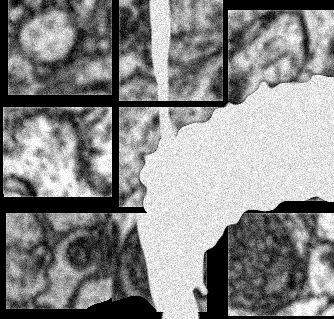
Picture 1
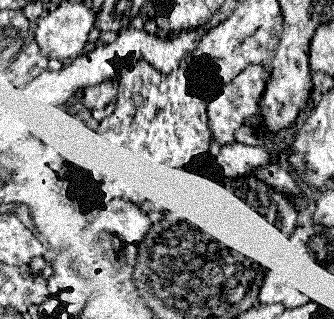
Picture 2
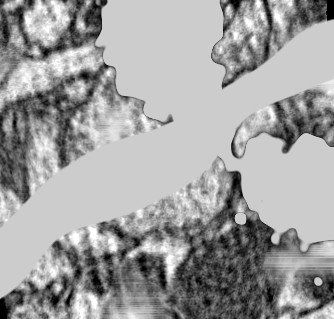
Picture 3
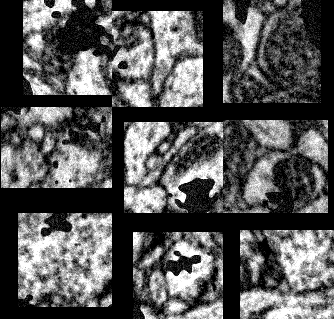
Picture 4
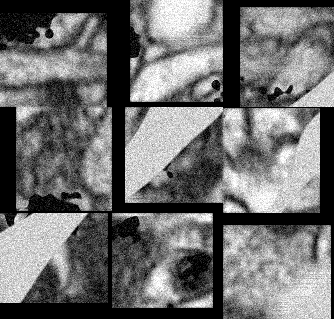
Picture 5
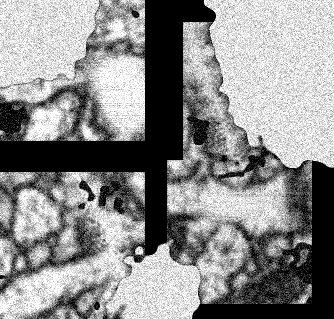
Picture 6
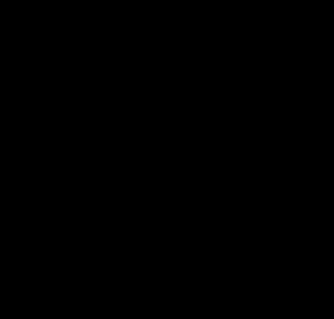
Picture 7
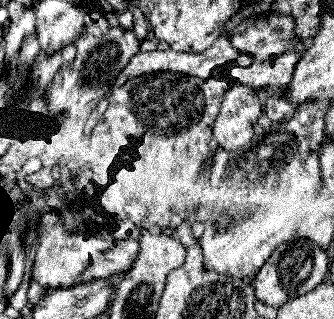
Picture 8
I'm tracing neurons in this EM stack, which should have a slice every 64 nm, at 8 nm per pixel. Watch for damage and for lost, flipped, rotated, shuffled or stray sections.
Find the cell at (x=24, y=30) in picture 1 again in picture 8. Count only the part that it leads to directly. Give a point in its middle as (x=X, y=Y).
(x=60, y=20)

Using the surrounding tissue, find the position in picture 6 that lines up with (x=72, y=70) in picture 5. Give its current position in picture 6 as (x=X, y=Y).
(x=186, y=203)

